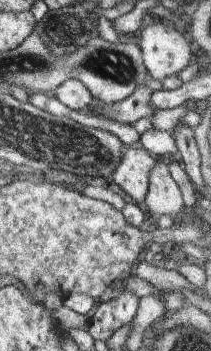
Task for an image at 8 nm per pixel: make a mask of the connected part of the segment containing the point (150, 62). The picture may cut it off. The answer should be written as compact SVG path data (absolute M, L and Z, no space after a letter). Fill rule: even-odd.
M154 18L140 28L138 45L149 76L160 82L168 76L177 77L193 59L185 31L167 27Z

